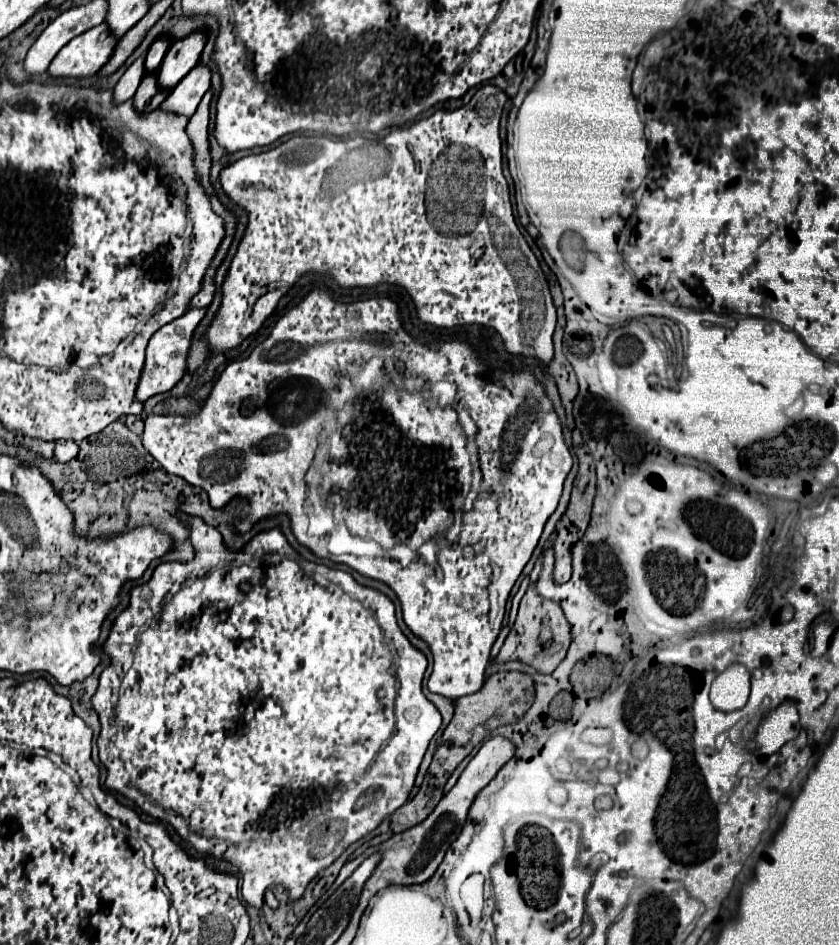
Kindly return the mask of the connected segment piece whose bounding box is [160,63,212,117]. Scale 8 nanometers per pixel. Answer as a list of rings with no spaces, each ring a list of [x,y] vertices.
[[[198,63],[168,95],[168,99],[160,105],[162,111],[170,111],[176,115],[192,117],[200,99],[210,89],[210,65]]]

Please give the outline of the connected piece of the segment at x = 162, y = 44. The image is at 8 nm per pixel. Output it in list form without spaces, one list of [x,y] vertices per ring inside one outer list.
[[[168,35],[158,37],[158,41],[154,41],[154,43],[152,43],[144,62],[147,72],[153,72],[160,66],[162,57],[164,57],[164,53],[166,53],[166,49],[168,49],[168,45],[170,45],[170,43],[172,43],[172,41],[170,41],[170,37],[168,37]]]

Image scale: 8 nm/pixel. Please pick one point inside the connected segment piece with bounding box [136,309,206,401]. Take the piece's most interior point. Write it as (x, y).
(168, 349)

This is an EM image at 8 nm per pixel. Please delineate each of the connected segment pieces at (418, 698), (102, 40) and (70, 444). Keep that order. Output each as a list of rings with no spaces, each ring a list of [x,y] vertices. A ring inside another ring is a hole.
[[[182,517],[182,521],[190,529],[196,557],[184,565],[162,563],[156,567],[152,579],[146,585],[132,589],[129,606],[116,618],[109,637],[101,647],[102,652],[112,661],[108,669],[100,675],[98,688],[92,697],[92,705],[96,707],[99,721],[102,723],[102,733],[98,737],[98,755],[100,762],[108,769],[106,787],[126,795],[130,801],[134,801],[138,807],[142,807],[156,819],[170,823],[176,829],[176,833],[200,853],[212,855],[216,859],[226,859],[232,865],[236,865],[242,871],[242,897],[248,905],[260,909],[264,903],[266,889],[278,883],[282,883],[284,889],[290,891],[290,899],[300,899],[306,885],[318,875],[318,871],[326,869],[330,861],[338,859],[338,855],[342,855],[350,843],[374,831],[380,825],[380,821],[388,817],[388,813],[394,813],[400,805],[408,801],[422,757],[442,723],[440,713],[422,693],[426,657],[418,649],[414,649],[400,631],[394,615],[394,605],[386,595],[358,585],[352,579],[352,575],[344,571],[328,569],[324,565],[300,559],[300,555],[286,543],[280,529],[258,533],[246,545],[244,551],[230,551],[224,547],[218,529],[194,517]],[[137,642],[138,649],[134,651],[134,663],[126,673],[124,664],[127,664],[127,660],[133,660],[132,651]]]
[[[106,23],[96,25],[82,35],[74,37],[50,63],[50,75],[54,77],[88,77],[98,73],[112,57],[118,45],[118,37],[110,33]]]
[[[56,441],[56,451],[54,451],[54,459],[58,461],[70,461],[78,455],[80,447],[76,441]]]

